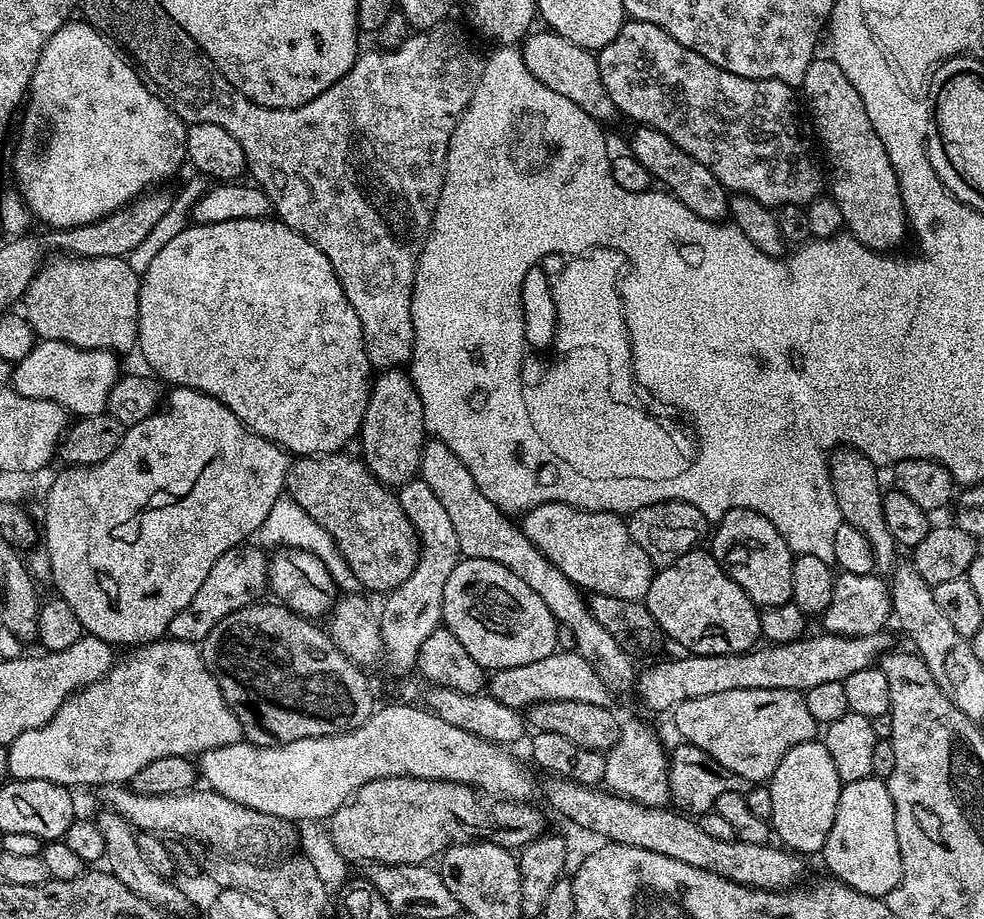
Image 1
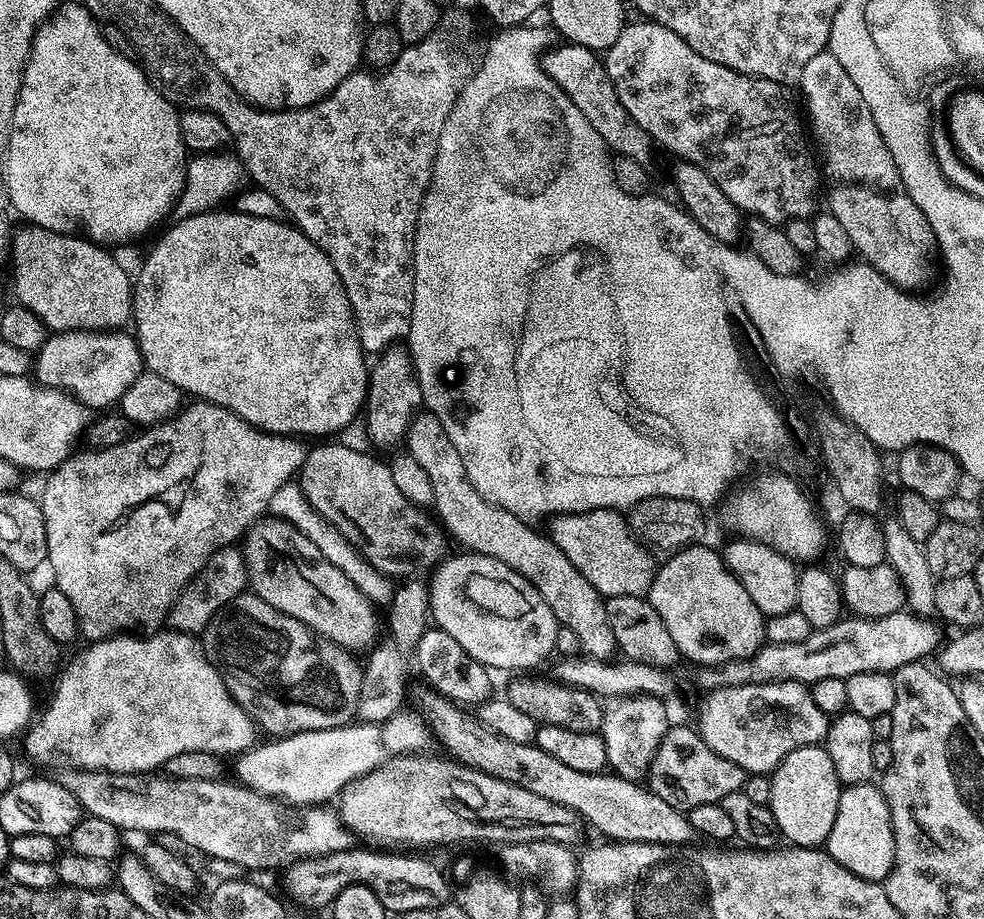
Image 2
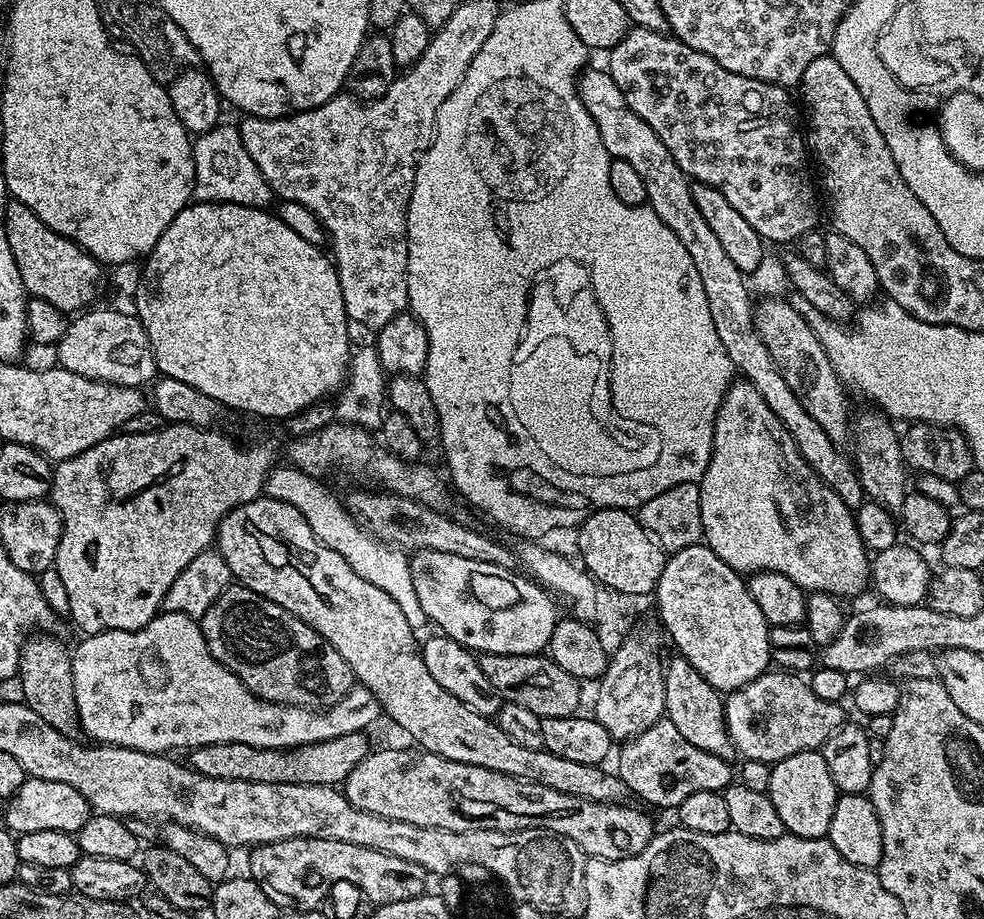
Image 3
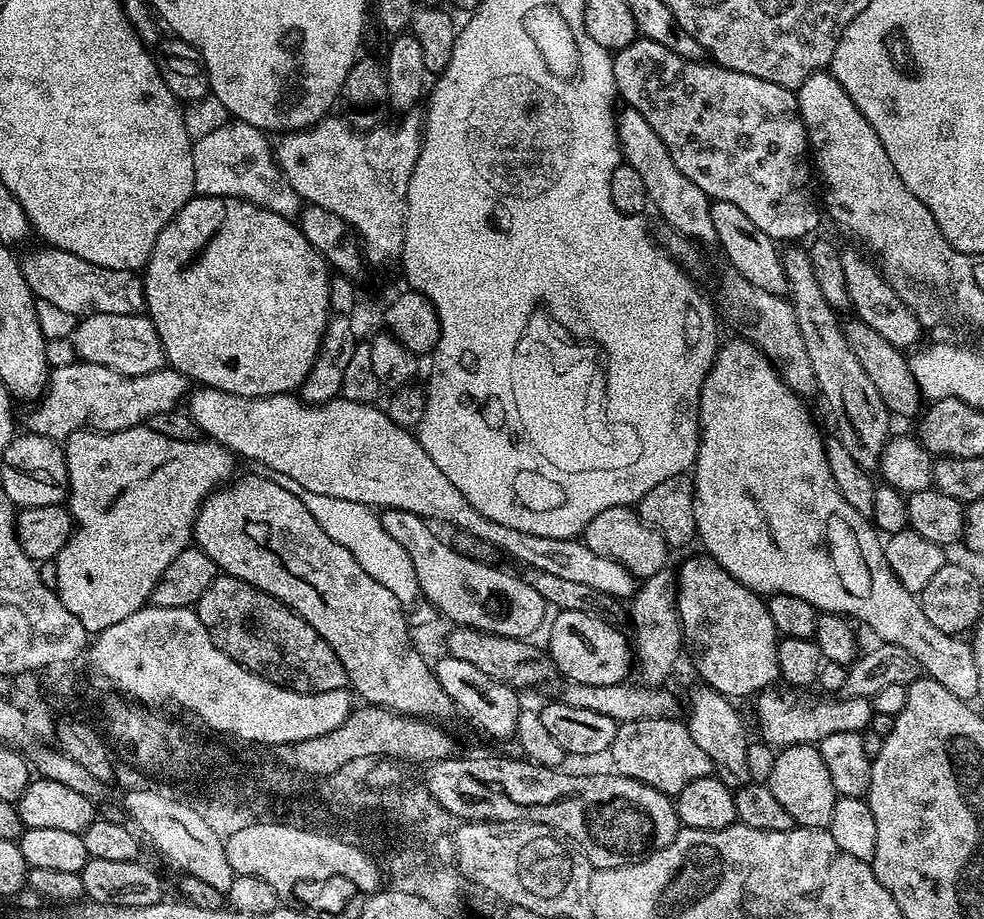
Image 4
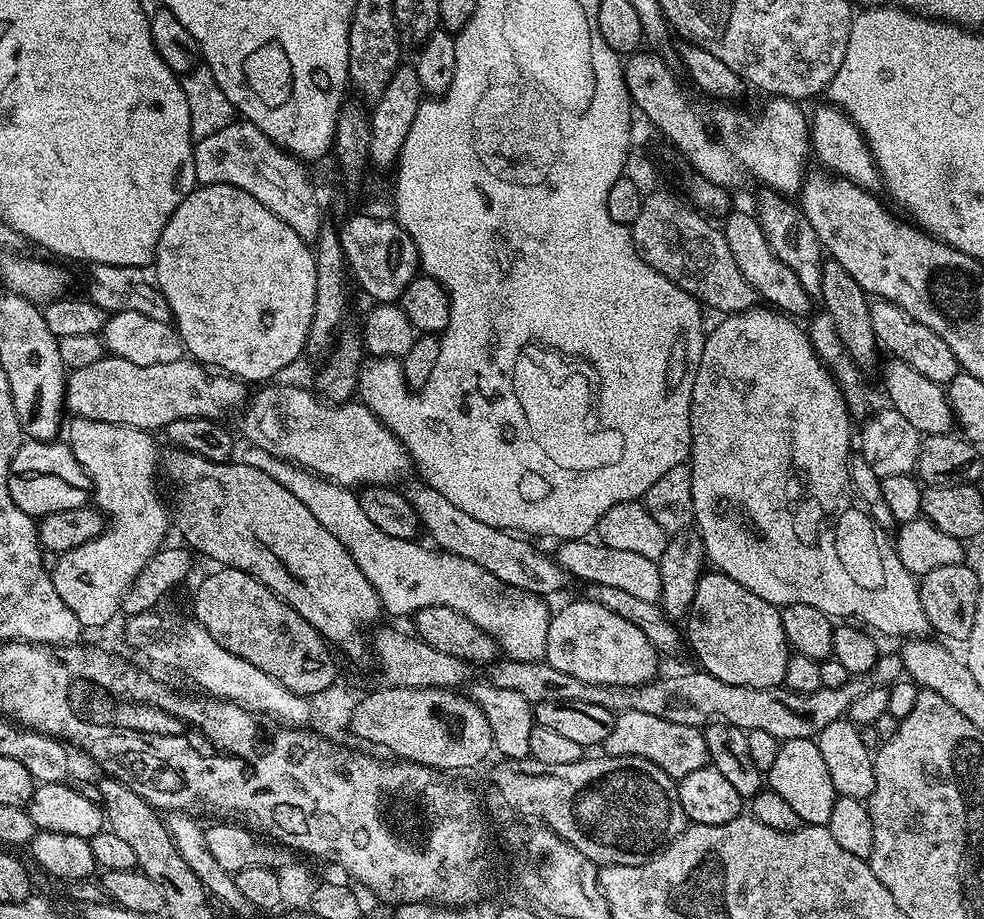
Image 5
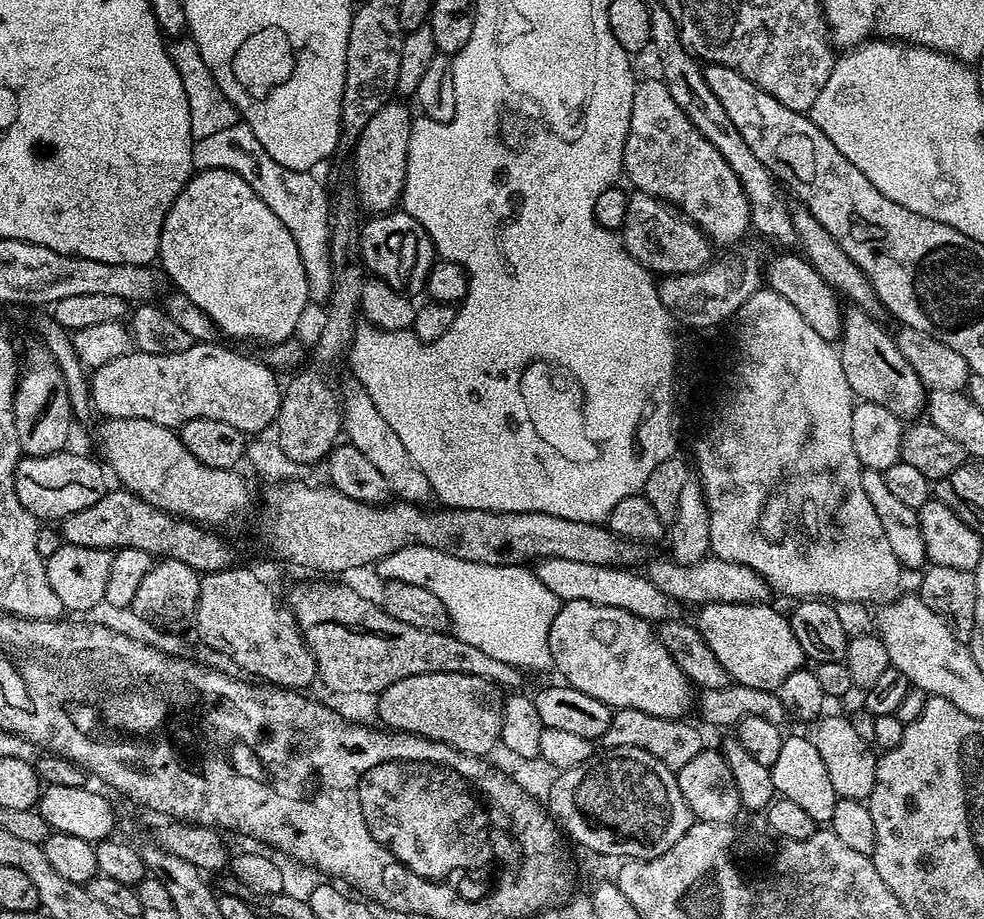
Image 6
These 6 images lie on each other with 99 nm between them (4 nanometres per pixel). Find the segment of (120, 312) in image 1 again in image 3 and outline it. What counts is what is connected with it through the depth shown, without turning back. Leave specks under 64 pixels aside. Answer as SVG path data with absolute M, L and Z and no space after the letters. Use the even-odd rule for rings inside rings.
M9 199L2 218L6 222L6 242L10 242L10 254L14 254L14 266L18 266L25 293L33 300L50 302L50 306L56 306L65 314L87 309L100 288L100 261L70 238L50 230L50 226L22 202Z

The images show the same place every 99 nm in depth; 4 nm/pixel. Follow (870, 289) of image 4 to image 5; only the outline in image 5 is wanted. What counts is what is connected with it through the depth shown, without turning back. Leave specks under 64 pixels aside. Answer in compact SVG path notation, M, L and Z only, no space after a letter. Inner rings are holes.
M879 298L873 299L870 303L870 326L876 335L877 345L883 351L885 348L889 352L887 354L889 357L914 366L914 370L930 378L930 382L947 386L962 371L960 363L954 358L954 350L950 350L950 346L946 346L946 342L942 342L942 338L938 338L934 330L910 318L910 314L906 314L906 310L902 310L902 306L894 302Z

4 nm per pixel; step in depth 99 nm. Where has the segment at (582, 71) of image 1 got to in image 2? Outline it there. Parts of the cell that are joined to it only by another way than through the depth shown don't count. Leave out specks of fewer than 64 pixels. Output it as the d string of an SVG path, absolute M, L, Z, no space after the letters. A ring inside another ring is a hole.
M567 42L561 43L561 48L553 47L545 51L542 57L544 73L559 86L561 93L582 110L582 118L602 134L606 146L617 156L634 158L635 162L651 165L654 141L648 132L626 114L626 106L618 102L618 90L614 90L614 82L610 82L610 74L604 68L604 61L591 48L578 46Z

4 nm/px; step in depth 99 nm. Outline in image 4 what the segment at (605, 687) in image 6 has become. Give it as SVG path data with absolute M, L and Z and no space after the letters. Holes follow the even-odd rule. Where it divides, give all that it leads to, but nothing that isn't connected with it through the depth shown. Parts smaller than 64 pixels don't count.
M556 612L552 629L548 632L546 651L552 657L557 673L565 681L590 686L623 684L629 679L628 671L634 668L634 648L615 627L615 623L600 620L590 614Z

